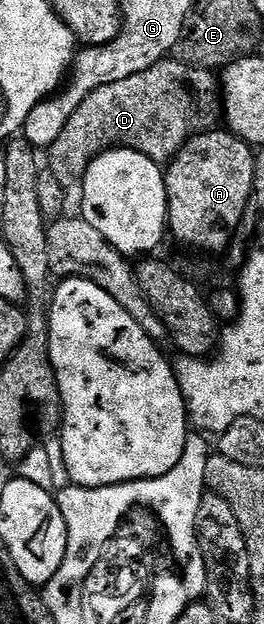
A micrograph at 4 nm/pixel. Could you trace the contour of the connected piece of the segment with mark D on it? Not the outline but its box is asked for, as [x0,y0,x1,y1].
[46,57,222,185]

